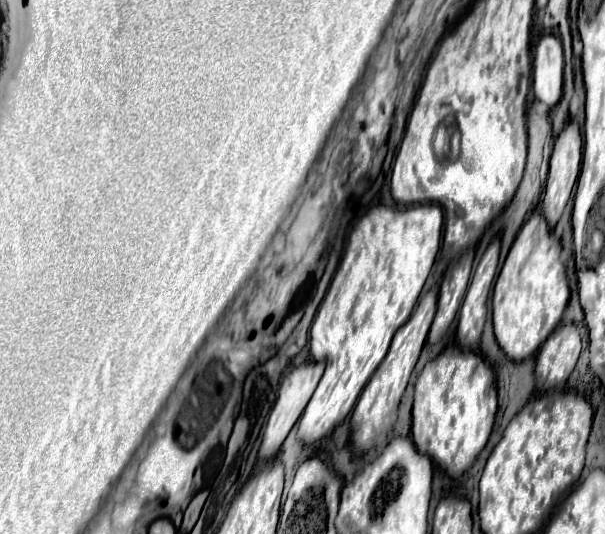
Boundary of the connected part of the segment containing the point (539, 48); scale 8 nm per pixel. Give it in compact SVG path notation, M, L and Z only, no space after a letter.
M544 35L534 47L534 63L532 63L532 87L536 97L554 107L562 95L562 69L564 55L562 43L554 35Z

